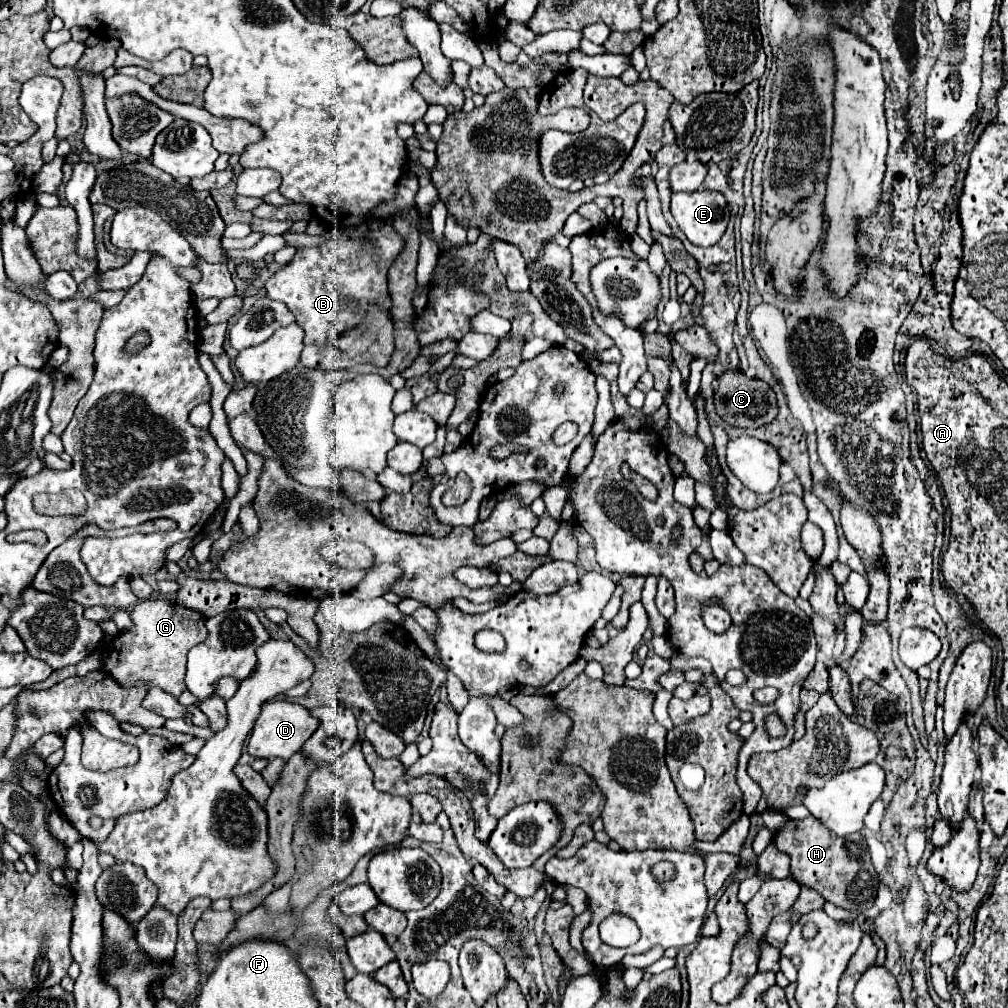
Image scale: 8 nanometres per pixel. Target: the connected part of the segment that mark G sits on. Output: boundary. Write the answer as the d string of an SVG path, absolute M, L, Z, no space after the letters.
M148 599L136 603L132 611L132 621L136 623L136 627L122 633L122 643L106 649L102 669L124 687L150 683L152 687L160 687L166 693L178 697L186 689L186 655L194 645L206 639L204 617L198 611L168 603L164 599Z

